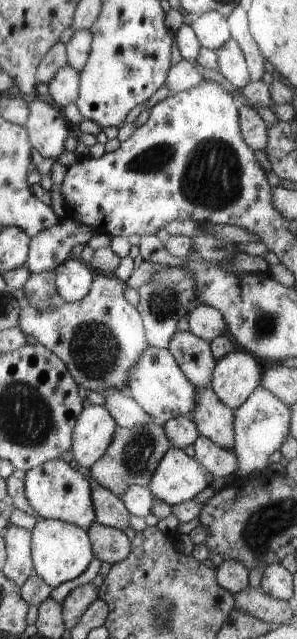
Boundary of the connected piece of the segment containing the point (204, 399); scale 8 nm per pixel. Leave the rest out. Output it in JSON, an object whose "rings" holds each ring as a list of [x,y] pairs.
{"rings":[[[211,387],[196,389],[195,410],[189,417],[195,423],[199,434],[209,438],[217,446],[234,450],[234,410],[218,399]]]}

